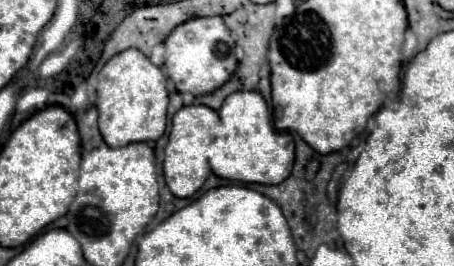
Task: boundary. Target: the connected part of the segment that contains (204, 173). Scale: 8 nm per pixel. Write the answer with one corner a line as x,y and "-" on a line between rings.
188,105
182,107
174,119
170,129
170,139
165,148
164,177
170,187
170,191
176,197
192,197
208,179
210,165
206,159
206,147
212,141
214,127
220,123
218,113
204,105

